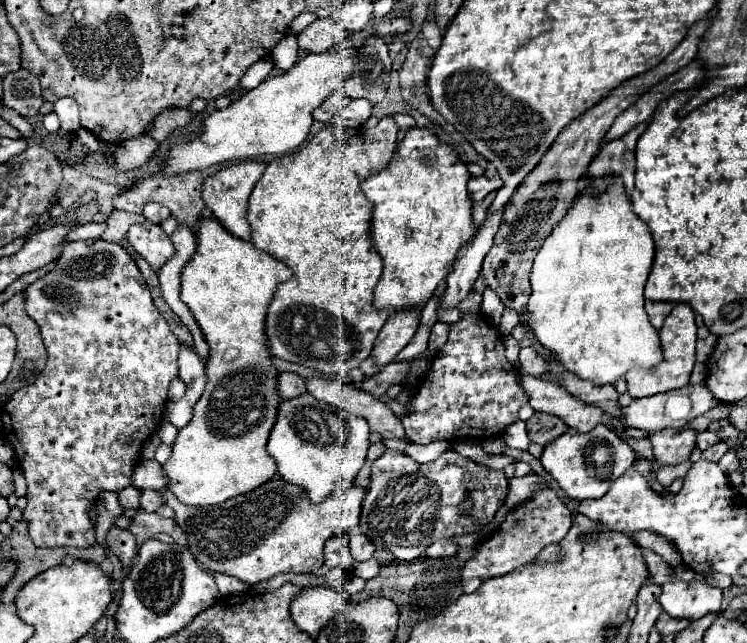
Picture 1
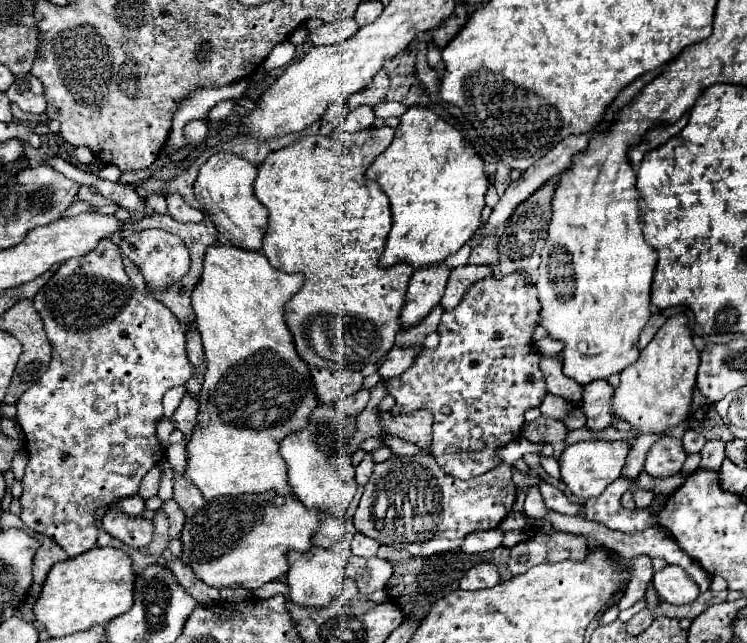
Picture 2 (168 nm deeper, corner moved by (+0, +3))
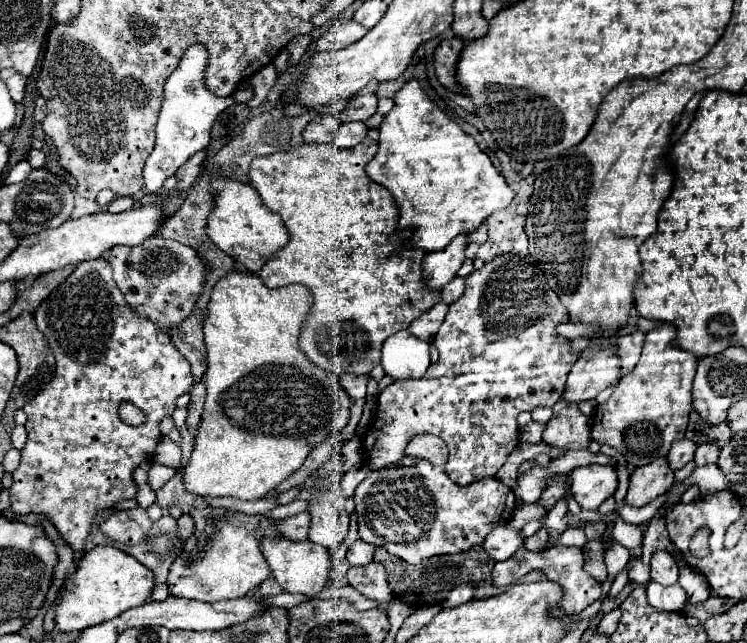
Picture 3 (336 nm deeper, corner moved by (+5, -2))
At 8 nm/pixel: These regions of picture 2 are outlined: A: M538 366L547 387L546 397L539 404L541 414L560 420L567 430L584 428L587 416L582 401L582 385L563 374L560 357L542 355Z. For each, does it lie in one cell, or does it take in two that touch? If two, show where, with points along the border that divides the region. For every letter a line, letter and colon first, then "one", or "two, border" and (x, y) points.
A: two, border (547, 393), (564, 397), (580, 403)

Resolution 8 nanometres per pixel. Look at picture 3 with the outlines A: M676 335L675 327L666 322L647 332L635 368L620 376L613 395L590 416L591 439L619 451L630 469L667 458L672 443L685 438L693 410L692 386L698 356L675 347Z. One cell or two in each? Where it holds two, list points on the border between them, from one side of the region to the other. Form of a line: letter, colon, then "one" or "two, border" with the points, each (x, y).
A: one

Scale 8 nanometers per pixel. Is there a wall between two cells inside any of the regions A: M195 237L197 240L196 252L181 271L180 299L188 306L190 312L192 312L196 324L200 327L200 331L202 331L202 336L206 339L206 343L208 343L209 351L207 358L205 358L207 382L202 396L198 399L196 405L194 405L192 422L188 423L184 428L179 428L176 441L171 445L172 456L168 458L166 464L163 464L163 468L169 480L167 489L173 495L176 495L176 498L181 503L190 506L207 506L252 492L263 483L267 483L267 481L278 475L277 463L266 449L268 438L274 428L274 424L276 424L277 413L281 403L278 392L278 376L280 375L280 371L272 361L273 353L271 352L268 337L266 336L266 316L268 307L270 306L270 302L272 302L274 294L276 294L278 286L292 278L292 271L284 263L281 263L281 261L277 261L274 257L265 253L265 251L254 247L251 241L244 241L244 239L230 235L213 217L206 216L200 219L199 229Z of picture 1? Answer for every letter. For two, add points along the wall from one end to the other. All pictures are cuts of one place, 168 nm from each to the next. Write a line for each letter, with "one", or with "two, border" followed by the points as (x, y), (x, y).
A: one

